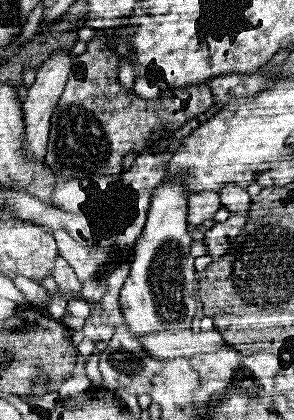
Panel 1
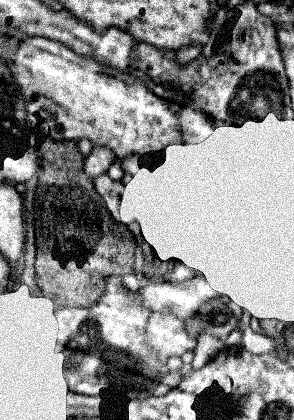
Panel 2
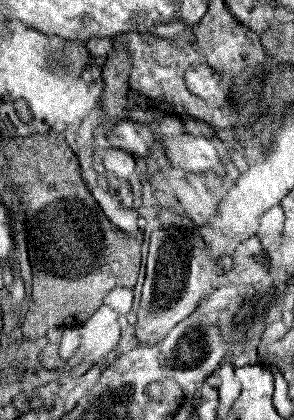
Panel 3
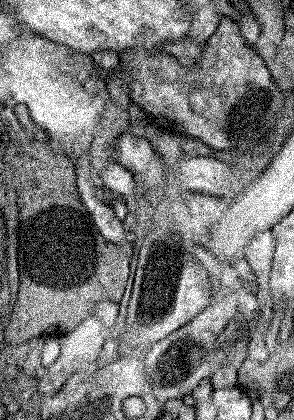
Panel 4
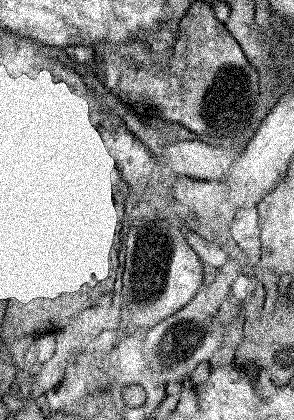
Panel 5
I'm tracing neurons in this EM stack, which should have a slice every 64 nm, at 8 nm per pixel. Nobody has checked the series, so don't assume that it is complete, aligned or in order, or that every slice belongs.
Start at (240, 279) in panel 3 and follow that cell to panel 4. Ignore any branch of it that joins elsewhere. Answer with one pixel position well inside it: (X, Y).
(247, 302)

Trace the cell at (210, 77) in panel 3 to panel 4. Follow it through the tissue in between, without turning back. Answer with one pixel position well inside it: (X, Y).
(206, 103)

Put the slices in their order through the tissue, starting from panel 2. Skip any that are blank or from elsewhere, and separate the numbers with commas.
2, 1, 5, 4, 3

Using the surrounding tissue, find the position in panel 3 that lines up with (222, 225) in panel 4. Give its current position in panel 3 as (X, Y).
(229, 203)

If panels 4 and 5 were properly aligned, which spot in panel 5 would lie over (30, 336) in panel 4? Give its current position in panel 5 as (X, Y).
(25, 333)

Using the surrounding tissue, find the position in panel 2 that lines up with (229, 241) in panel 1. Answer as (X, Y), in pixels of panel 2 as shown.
(106, 196)

